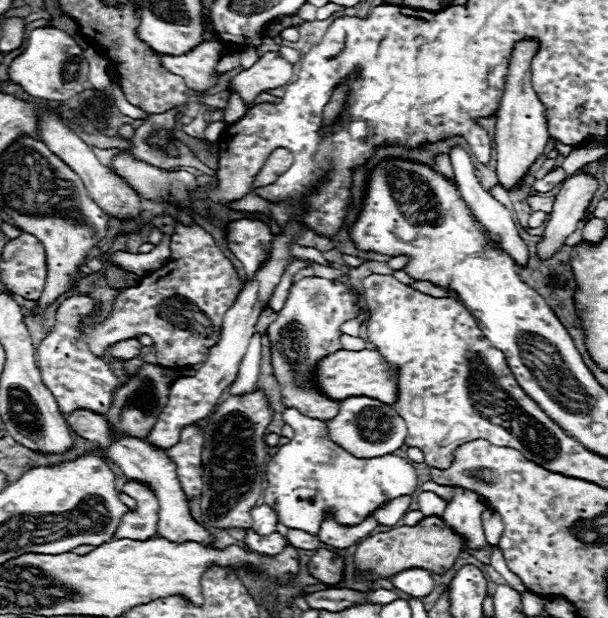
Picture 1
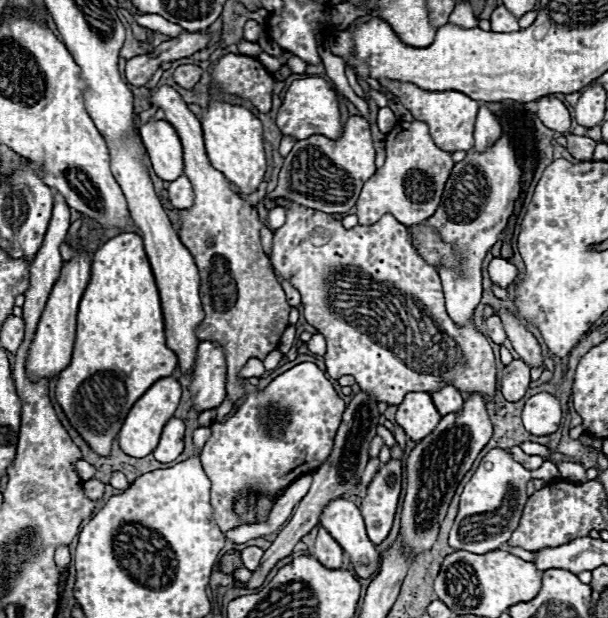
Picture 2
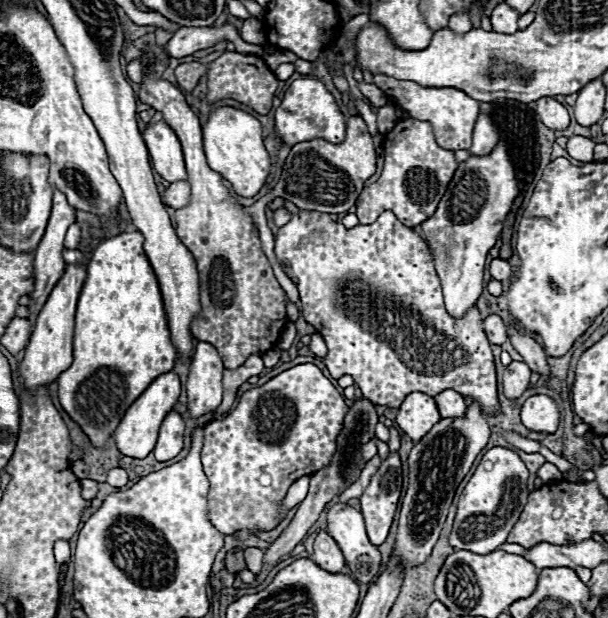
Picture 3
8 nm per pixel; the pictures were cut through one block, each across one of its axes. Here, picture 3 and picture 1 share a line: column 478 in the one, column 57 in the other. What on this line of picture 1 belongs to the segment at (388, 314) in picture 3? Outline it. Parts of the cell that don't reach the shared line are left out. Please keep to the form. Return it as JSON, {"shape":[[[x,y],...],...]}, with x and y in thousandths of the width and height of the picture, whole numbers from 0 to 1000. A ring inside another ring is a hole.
{"shape":[[[118,479],[105,485],[92,511],[89,534],[63,560],[63,595],[69,602],[69,615],[76,628],[86,634],[105,673],[118,670],[122,663],[148,663],[158,670],[178,667],[184,650],[184,634],[194,621],[191,608],[174,592],[171,579],[155,576],[145,566],[135,540],[128,537],[128,518],[138,518],[141,511],[155,511],[155,508],[158,508],[155,485],[145,479]]]}

